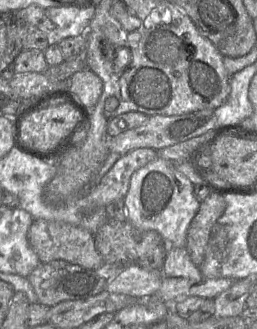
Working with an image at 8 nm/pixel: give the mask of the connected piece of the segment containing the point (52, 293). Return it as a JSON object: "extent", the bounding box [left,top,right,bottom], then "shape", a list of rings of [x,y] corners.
{"extent":[27,262,107,306],"shape":[[[66,262],[39,264],[27,277],[38,303],[55,306],[63,301],[80,300],[106,290],[107,281],[94,270]]]}

